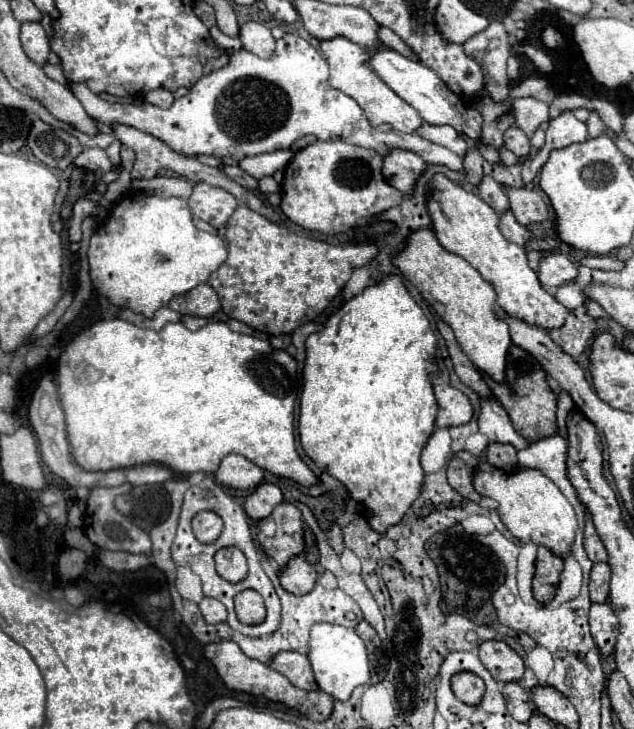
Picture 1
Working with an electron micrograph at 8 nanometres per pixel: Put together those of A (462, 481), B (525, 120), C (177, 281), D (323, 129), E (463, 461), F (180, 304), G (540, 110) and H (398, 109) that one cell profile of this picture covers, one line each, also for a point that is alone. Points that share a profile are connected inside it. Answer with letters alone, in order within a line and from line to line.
A E
B G
C
D
F
H

